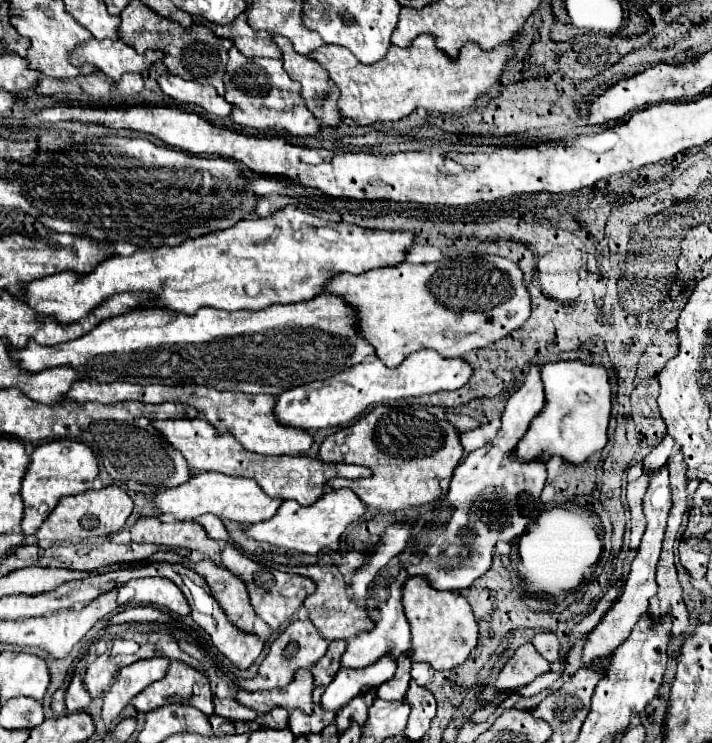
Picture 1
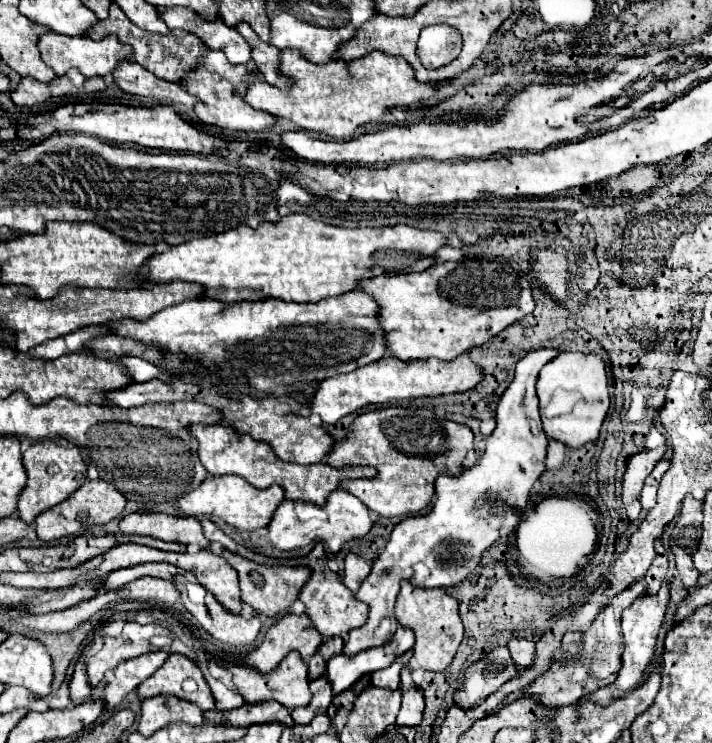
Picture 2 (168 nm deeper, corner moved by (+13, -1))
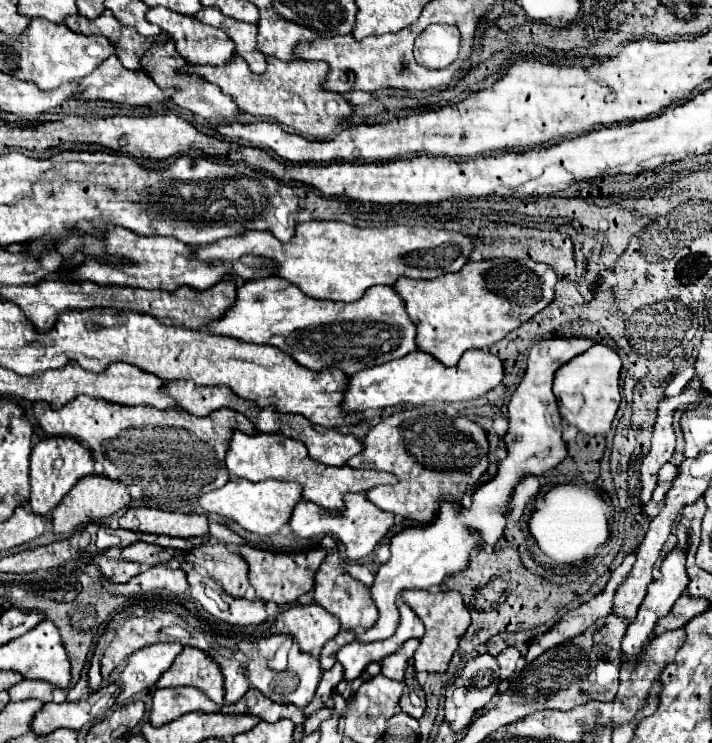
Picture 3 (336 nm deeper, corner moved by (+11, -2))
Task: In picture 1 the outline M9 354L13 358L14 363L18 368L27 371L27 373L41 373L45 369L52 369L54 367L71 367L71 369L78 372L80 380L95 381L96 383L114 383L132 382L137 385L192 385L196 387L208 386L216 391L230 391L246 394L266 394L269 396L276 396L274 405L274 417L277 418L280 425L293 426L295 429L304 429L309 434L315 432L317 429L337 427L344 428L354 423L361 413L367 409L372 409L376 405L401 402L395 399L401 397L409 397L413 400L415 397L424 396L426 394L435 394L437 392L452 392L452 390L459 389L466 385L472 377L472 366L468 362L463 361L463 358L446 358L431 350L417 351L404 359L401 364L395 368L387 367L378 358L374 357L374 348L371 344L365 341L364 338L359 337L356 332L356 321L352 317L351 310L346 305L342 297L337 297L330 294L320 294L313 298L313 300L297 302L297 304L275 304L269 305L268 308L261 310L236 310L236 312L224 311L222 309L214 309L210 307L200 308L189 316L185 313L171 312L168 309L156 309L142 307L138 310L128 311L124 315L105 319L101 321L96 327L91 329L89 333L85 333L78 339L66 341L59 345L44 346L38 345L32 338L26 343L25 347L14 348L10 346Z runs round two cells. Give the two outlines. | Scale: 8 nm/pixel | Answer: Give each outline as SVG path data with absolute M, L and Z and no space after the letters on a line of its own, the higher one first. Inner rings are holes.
M320 294L313 298L313 300L297 302L297 304L275 304L269 305L268 308L261 310L236 310L236 312L224 311L222 309L214 309L210 307L200 308L189 316L185 313L171 312L168 309L156 309L142 307L138 310L128 311L124 315L105 319L101 321L96 327L91 329L89 333L85 333L78 339L66 341L59 345L44 346L38 345L32 338L26 343L25 347L14 348L10 346L9 354L13 358L14 363L18 368L27 371L27 373L41 373L45 369L52 369L54 367L71 367L71 369L78 372L80 380L95 381L96 383L114 383L119 382L132 382L137 385L192 385L196 387L208 386L216 391L230 391L246 394L266 394L269 396L279 396L280 393L288 391L288 389L296 388L298 385L306 385L312 381L329 380L329 377L336 376L337 373L343 373L353 365L358 365L362 361L370 359L374 356L374 348L371 344L365 341L364 338L359 337L356 332L356 321L352 317L351 310L346 305L342 297L337 297L330 294Z
M427 349L409 355L395 368L387 367L372 356L329 380L312 381L280 393L276 396L274 417L280 425L304 429L309 434L321 428L344 428L354 423L363 411L376 405L401 402L395 400L401 397L413 400L426 394L452 392L466 385L472 374L472 366L463 358L446 358Z

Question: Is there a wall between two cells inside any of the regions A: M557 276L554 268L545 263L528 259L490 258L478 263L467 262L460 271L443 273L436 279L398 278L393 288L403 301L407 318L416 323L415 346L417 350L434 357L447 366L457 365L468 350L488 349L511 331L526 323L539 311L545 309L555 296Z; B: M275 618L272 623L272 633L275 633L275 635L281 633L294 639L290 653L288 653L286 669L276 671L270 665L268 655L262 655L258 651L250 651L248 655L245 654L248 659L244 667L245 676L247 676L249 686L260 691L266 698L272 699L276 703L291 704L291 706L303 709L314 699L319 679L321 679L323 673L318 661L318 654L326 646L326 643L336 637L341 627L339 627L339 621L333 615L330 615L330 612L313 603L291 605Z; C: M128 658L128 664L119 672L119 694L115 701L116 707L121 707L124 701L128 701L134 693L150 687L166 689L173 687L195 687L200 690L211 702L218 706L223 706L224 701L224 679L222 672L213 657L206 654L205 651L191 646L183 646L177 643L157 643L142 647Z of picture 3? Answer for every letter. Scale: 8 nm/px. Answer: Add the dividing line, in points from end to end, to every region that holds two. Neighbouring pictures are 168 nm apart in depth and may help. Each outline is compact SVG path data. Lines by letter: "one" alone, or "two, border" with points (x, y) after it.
A: one
B: two, border (294, 642), (304, 652), (317, 655)
C: two, border (183, 646), (175, 656), (175, 659), (159, 676), (156, 684)

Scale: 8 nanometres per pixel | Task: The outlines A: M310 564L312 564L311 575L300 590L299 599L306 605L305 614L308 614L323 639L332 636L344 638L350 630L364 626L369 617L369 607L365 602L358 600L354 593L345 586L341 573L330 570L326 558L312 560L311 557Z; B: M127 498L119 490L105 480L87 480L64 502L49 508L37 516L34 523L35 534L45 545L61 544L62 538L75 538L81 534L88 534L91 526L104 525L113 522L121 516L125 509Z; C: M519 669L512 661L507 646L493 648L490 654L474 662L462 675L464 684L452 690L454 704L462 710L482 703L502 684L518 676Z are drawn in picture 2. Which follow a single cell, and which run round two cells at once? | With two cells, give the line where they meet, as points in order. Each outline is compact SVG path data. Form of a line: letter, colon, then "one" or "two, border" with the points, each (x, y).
A: one
B: one
C: one

